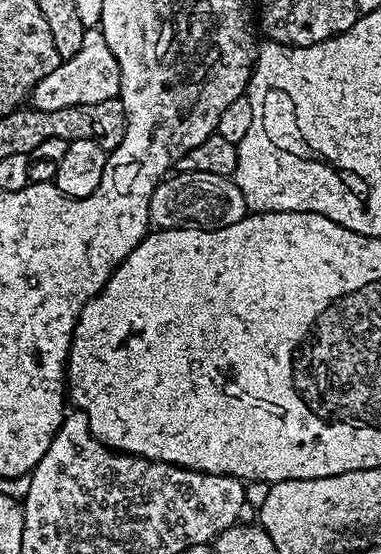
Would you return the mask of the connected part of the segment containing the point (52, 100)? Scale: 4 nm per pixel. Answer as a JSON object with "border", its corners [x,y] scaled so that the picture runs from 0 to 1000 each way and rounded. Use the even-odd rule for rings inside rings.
{"border":[[[260,49],[223,56],[215,69],[215,90],[178,108],[160,108],[152,126],[121,134],[105,148],[84,157],[79,168],[81,193],[100,199],[163,199],[163,191],[205,191],[207,188],[244,188],[299,181],[315,170],[315,121],[289,90],[278,83],[278,69]]]}

